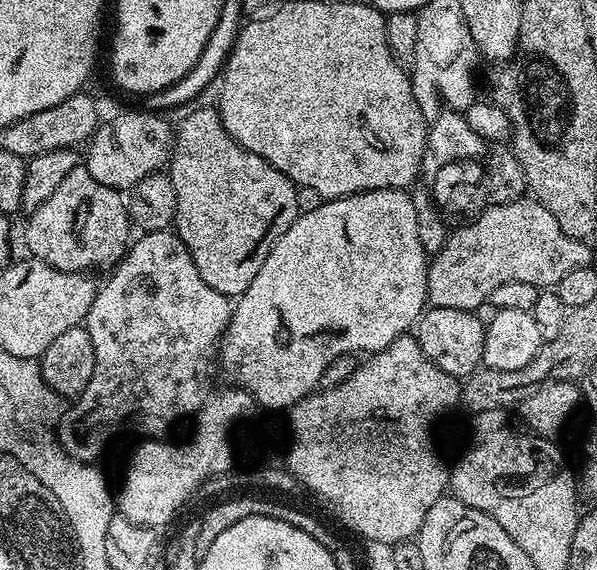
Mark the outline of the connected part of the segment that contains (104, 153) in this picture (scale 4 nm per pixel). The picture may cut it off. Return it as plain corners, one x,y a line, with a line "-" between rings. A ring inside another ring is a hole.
131,110
128,114
119,114
112,122
104,121
99,129
95,131
95,135
91,137
89,145
85,150
85,165
89,176
93,176
93,180
97,180
101,184
105,184
109,188
120,192
130,191
132,186
136,186
141,180
145,180
145,176
156,173
160,169
159,166
168,161
169,151
173,141
172,123
167,123
166,117
160,116
155,112
143,110

